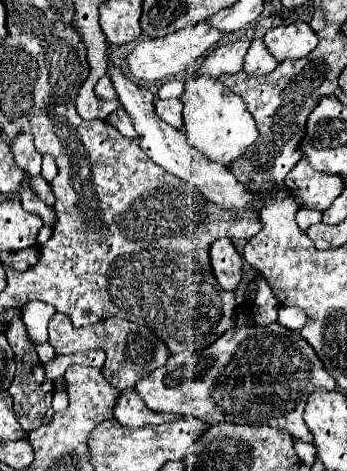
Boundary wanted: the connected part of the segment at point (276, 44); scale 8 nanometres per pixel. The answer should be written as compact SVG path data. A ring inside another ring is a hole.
M298 21L270 29L264 35L264 43L268 51L276 57L276 61L286 61L306 57L316 47L318 37L308 23Z

